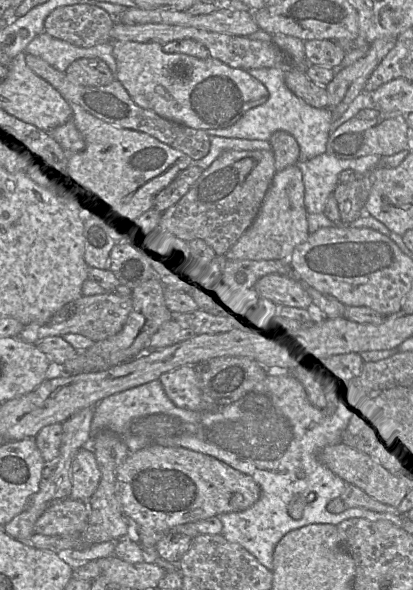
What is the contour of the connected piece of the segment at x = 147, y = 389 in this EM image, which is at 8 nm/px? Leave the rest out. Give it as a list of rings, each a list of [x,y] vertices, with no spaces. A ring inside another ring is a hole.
[[[269,370],[267,377],[263,381],[263,383],[258,388],[258,393],[265,394],[270,399],[270,408],[266,411],[248,411],[243,408],[243,398],[237,402],[232,404],[219,407],[216,410],[212,411],[192,411],[183,408],[177,407],[166,395],[163,385],[160,379],[153,380],[146,384],[131,388],[129,390],[125,390],[123,392],[108,396],[101,400],[98,404],[94,406],[94,414],[91,423],[91,432],[92,438],[99,433],[100,431],[111,431],[115,433],[127,446],[129,453],[136,452],[143,448],[153,445],[159,445],[164,447],[184,447],[196,452],[201,452],[203,454],[207,454],[213,456],[214,458],[226,463],[227,465],[231,466],[232,468],[250,475],[260,486],[261,488],[261,496],[258,501],[253,504],[251,507],[247,508],[246,510],[239,511],[239,512],[230,512],[219,515],[219,519],[223,524],[223,529],[221,535],[232,543],[237,543],[249,551],[256,559],[267,569],[273,571],[273,552],[277,545],[277,543],[281,540],[281,538],[287,534],[288,532],[309,525],[309,524],[333,524],[338,525],[342,521],[350,519],[350,518],[365,518],[371,521],[376,520],[385,520],[385,516],[379,512],[367,511],[367,509],[362,507],[353,507],[349,508],[340,513],[331,513],[327,510],[327,505],[329,502],[335,498],[338,498],[345,489],[346,481],[342,478],[337,476],[333,473],[326,465],[324,465],[318,458],[320,451],[325,448],[326,446],[333,445],[336,443],[341,443],[342,435],[348,425],[350,419],[350,406],[349,402],[347,401],[346,390],[335,390],[335,398],[334,398],[334,406],[332,412],[323,412],[322,409],[318,409],[317,407],[313,406],[309,401],[307,394],[305,392],[304,387],[294,376],[292,376],[288,371],[277,371],[277,370]],[[297,471],[303,471],[303,477],[298,478]],[[309,493],[314,493],[315,497],[312,501],[309,501],[309,497],[307,499],[307,495]],[[301,495],[306,497],[306,505],[304,508],[304,512],[301,518],[294,519],[289,514],[289,503],[291,499],[296,496]]]

